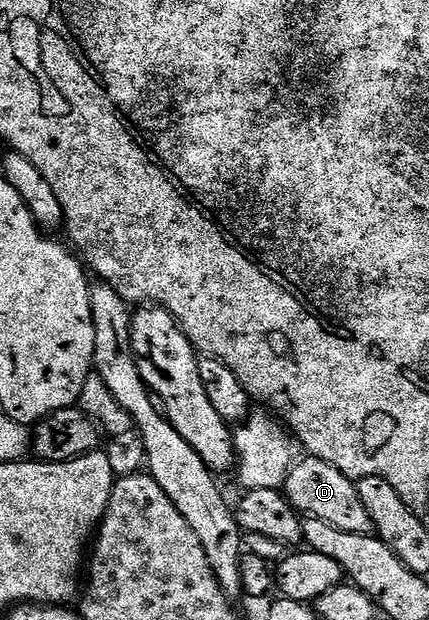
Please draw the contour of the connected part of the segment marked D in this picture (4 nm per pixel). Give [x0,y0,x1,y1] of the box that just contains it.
[283,457,374,534]

